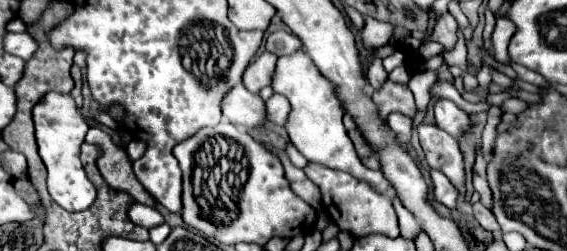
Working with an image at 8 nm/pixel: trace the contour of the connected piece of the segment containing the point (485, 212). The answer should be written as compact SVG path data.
M481 202L473 204L473 214L475 214L477 222L479 222L485 230L489 230L489 232L499 232L499 224L497 224L493 212L491 212L487 206L483 206Z

